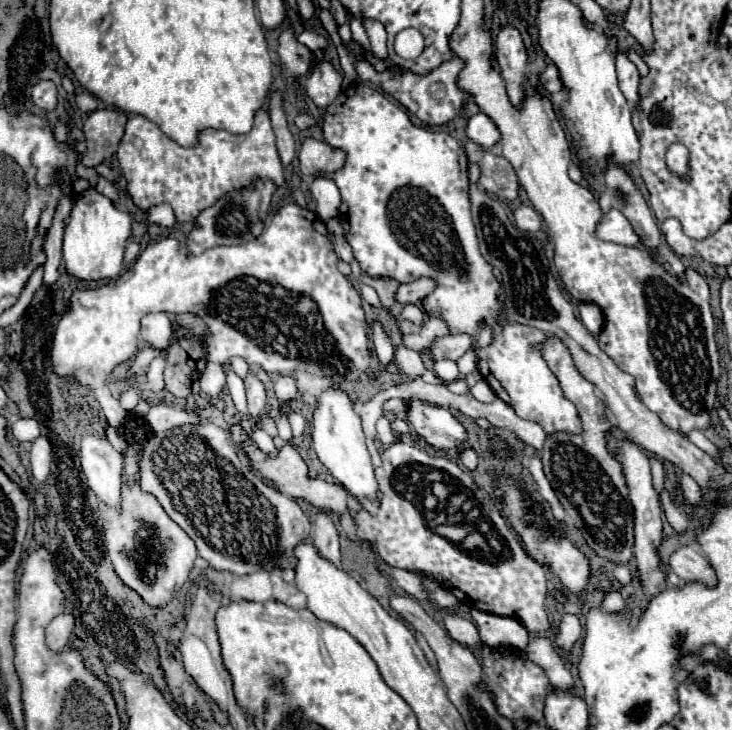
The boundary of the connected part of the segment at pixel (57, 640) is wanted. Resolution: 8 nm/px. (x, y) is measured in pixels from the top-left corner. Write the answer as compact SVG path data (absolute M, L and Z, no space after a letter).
M71 612L59 614L49 626L47 626L47 646L51 650L63 650L67 648L71 636L75 630L75 616Z

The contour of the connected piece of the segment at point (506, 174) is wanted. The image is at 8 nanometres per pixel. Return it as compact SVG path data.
M467 136L461 138L461 144L467 152L469 162L473 162L481 168L483 190L493 192L495 196L499 196L503 200L519 198L519 180L517 180L511 164L505 158L491 154L491 150L483 148L481 144L473 142Z

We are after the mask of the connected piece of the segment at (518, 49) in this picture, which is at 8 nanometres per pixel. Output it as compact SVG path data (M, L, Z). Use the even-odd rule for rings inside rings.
M513 24L501 26L495 38L495 46L497 46L495 56L497 56L499 68L503 72L503 78L507 80L509 100L515 106L519 106L523 100L523 84L527 80L527 74L525 74L527 54L525 54L519 30Z

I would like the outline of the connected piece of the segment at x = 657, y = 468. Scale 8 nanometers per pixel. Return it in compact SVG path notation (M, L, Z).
M651 458L651 474L653 474L653 488L657 492L663 492L663 488L665 488L665 470L663 470L663 464L655 458Z

